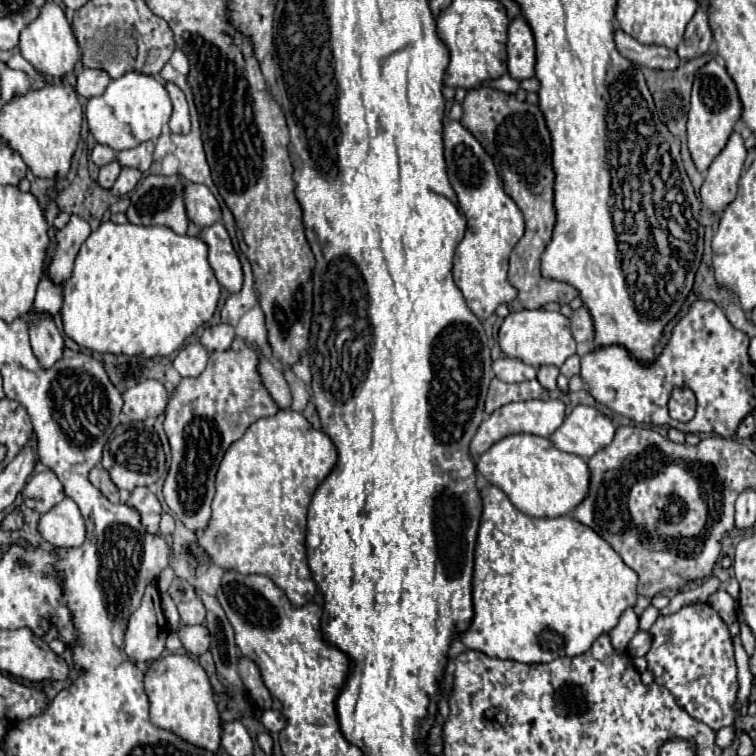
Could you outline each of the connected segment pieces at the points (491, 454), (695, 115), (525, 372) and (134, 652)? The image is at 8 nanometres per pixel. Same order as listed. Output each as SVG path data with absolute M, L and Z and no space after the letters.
M525 433L509 435L491 445L477 459L477 469L489 483L501 487L519 511L533 517L567 515L585 499L589 489L589 469L583 457L563 453L549 439Z
M713 59L705 67L701 67L695 75L693 93L691 93L691 109L689 109L689 119L687 119L689 151L699 173L705 173L709 165L713 163L713 159L725 149L739 121L741 121L741 99L739 99L737 87L733 79L729 77L727 69Z
M501 357L497 361L493 361L493 371L497 375L497 379L501 379L503 383L521 383L521 381L529 381L535 377L537 369L525 365L519 359L509 359L509 357Z
M155 581L145 589L139 609L129 617L125 631L125 653L135 663L149 663L161 657L169 635L167 619L161 611L159 591Z

